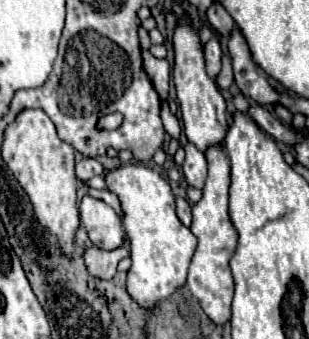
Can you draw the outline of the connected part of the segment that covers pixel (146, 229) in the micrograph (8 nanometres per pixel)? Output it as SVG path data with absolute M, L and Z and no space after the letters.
M122 163L106 173L106 185L122 203L122 223L132 249L132 267L128 269L128 293L142 307L152 307L186 283L188 265L196 249L196 237L176 215L176 197L170 183L152 167Z

